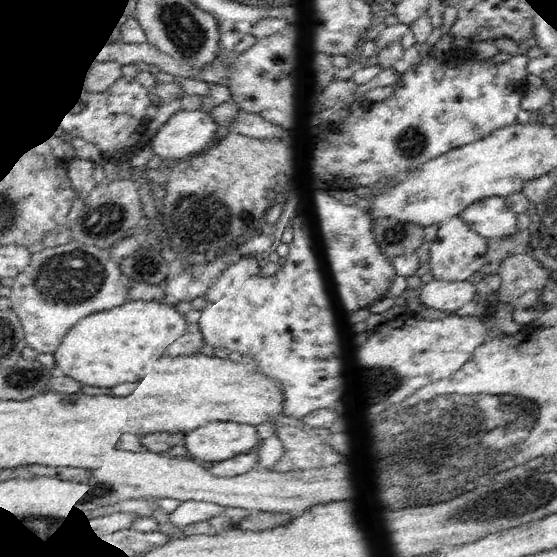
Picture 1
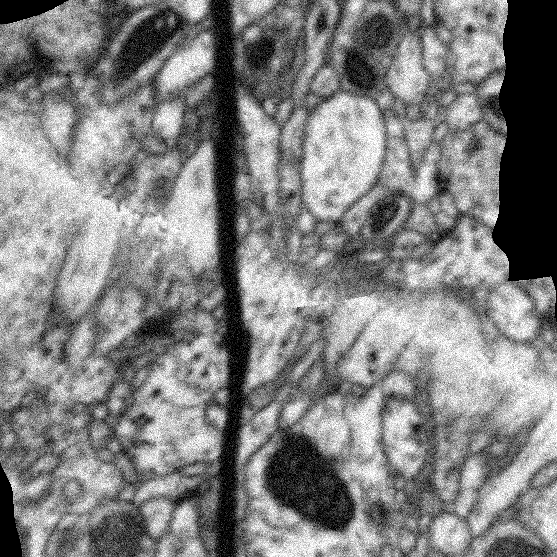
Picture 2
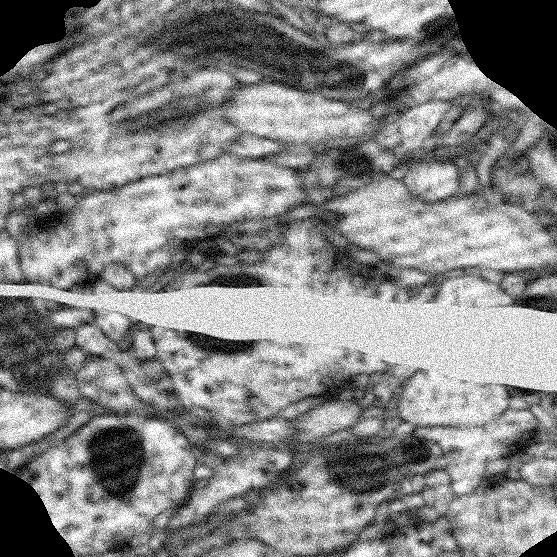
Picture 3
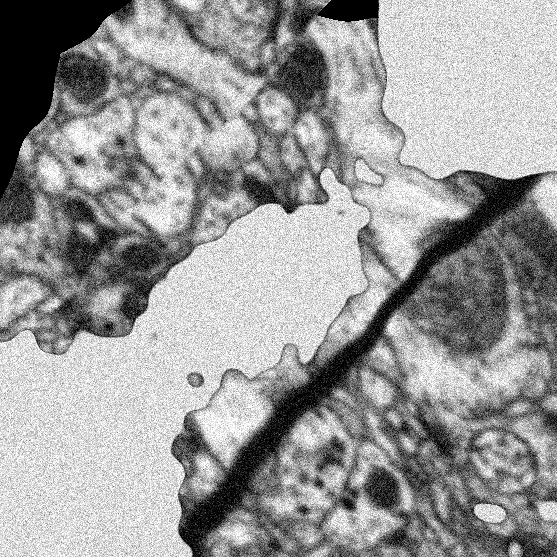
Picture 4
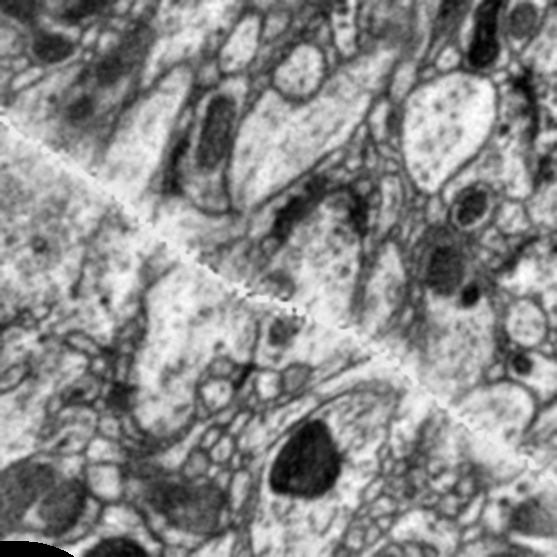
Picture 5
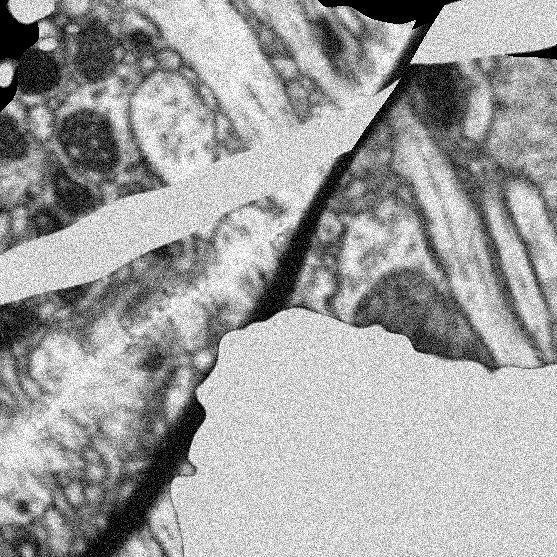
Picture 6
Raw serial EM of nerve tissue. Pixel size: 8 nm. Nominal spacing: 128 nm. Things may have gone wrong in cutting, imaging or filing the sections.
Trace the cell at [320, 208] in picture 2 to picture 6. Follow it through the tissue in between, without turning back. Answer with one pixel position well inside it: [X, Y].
[175, 131]

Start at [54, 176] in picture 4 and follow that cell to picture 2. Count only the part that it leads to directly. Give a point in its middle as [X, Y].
[466, 111]

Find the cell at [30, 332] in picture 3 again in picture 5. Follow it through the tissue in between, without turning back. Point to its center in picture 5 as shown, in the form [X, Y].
[184, 515]

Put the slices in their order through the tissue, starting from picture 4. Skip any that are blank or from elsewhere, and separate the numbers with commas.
4, 6, 1, 3, 5, 2

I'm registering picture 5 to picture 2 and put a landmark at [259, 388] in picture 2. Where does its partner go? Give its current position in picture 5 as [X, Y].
[299, 365]

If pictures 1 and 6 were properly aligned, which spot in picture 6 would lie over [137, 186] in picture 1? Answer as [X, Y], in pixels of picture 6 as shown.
[79, 306]

